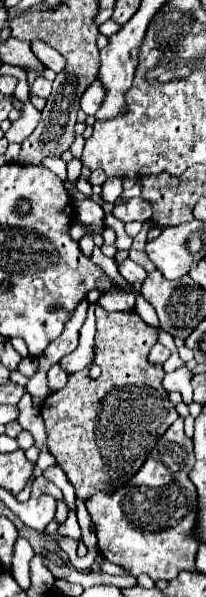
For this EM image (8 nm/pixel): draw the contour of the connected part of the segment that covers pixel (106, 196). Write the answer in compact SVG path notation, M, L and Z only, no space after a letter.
M106 178L102 184L102 198L105 202L115 203L122 196L122 180L120 178Z

